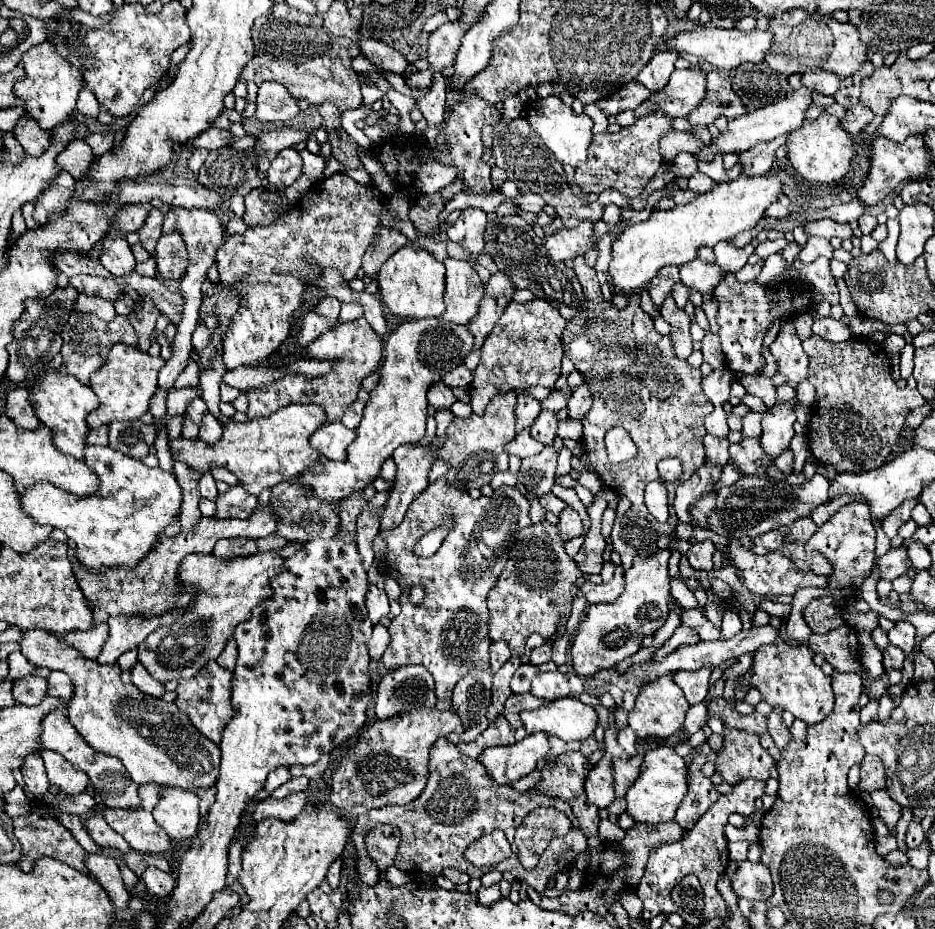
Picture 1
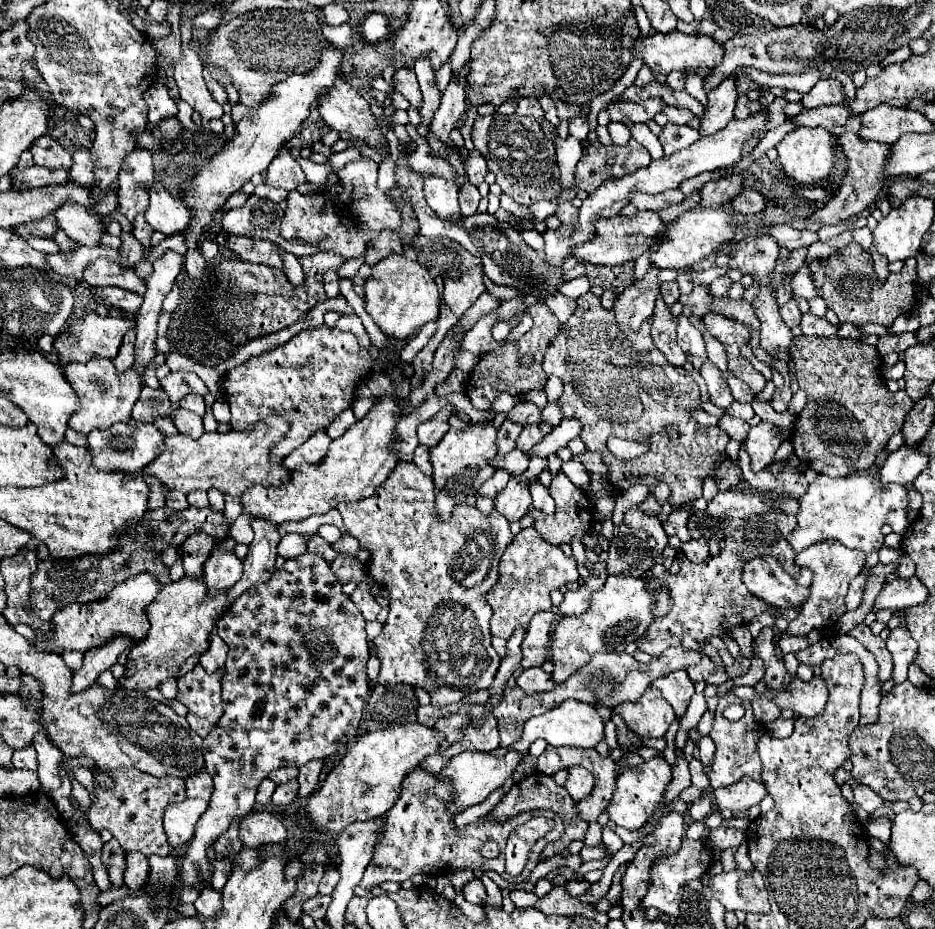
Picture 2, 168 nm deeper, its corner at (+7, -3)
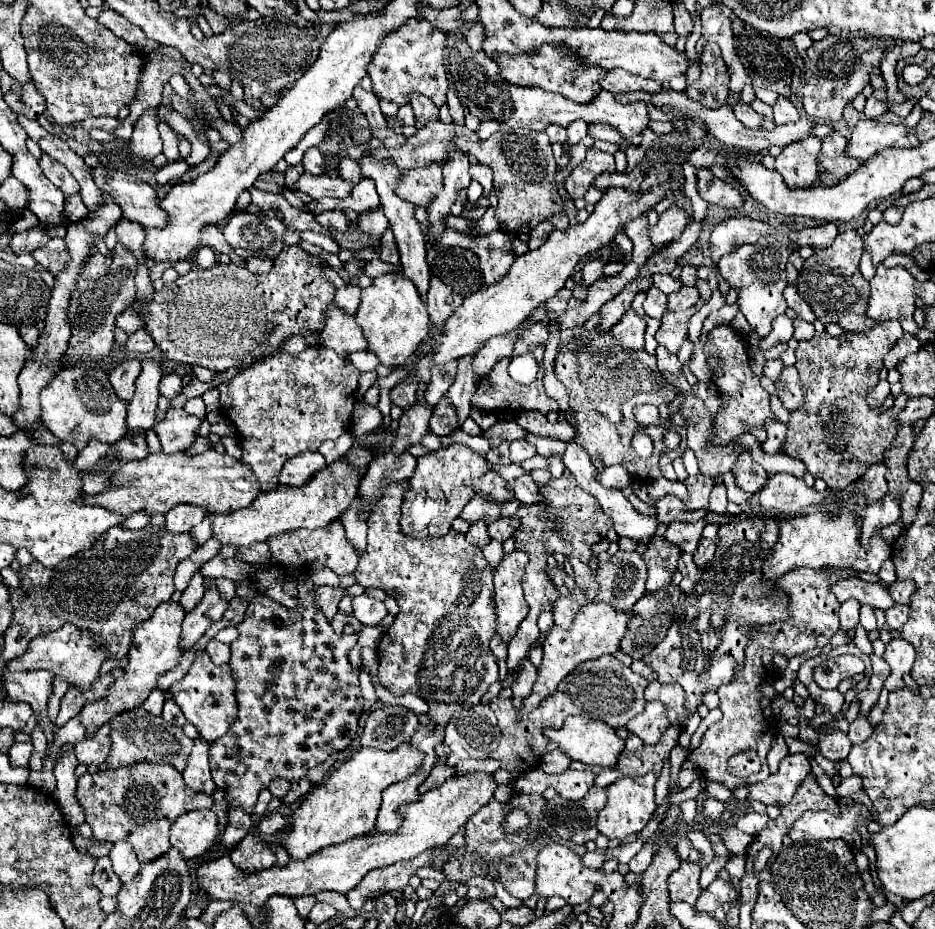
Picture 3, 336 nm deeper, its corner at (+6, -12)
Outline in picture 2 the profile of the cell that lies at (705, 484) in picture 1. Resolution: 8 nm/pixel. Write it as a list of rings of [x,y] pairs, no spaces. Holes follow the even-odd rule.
[[[683,504],[683,506],[673,508],[673,512],[669,514],[667,522],[663,524],[667,536],[679,536],[683,542],[689,542],[689,540],[691,540],[691,534],[689,534],[689,530],[687,530],[687,522],[689,522],[689,518],[693,516],[693,512],[687,510],[687,506],[689,506],[689,504]]]

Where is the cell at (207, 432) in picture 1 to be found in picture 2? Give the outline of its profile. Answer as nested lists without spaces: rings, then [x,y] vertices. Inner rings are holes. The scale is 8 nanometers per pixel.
[[[183,408],[175,412],[175,426],[181,434],[187,434],[191,438],[199,438],[205,432],[203,424],[201,424],[201,416],[197,416],[193,412],[187,412]]]

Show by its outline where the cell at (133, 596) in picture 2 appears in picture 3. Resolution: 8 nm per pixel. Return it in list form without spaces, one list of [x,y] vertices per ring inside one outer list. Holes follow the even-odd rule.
[[[66,623],[64,627],[44,635],[44,637],[36,637],[32,639],[28,651],[12,661],[6,663],[6,667],[10,671],[34,671],[34,669],[46,669],[52,675],[64,677],[70,687],[76,687],[78,691],[88,691],[90,683],[98,677],[98,669],[102,665],[104,659],[108,659],[108,653],[102,649],[94,649],[94,639],[90,637],[90,633],[80,631],[76,625]]]

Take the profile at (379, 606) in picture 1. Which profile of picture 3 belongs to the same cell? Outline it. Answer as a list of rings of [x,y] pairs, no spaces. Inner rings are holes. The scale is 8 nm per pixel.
[[[368,595],[354,597],[352,599],[352,609],[354,609],[354,617],[362,625],[378,625],[388,615],[388,609],[386,609],[384,601],[376,601]]]

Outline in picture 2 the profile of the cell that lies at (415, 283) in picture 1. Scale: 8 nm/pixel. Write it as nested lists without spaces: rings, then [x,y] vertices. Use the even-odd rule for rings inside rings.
[[[391,254],[373,266],[373,274],[365,282],[365,310],[387,336],[405,340],[429,320],[439,318],[441,292],[425,266]]]

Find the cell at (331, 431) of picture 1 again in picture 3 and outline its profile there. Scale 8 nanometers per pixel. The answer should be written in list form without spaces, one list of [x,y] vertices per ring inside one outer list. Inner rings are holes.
[[[318,451],[296,455],[288,459],[288,463],[284,463],[282,473],[280,473],[280,485],[302,487],[324,467],[326,467],[326,459]]]

